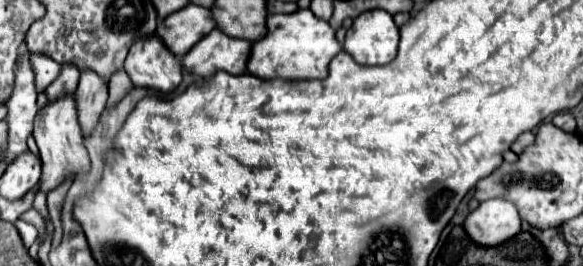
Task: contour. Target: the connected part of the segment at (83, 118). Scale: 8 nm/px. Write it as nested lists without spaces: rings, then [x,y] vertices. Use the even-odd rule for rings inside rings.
[[[91,69],[81,71],[81,79],[77,85],[77,109],[79,109],[79,125],[87,135],[95,123],[99,121],[99,113],[103,111],[109,97],[109,85],[93,73]]]

